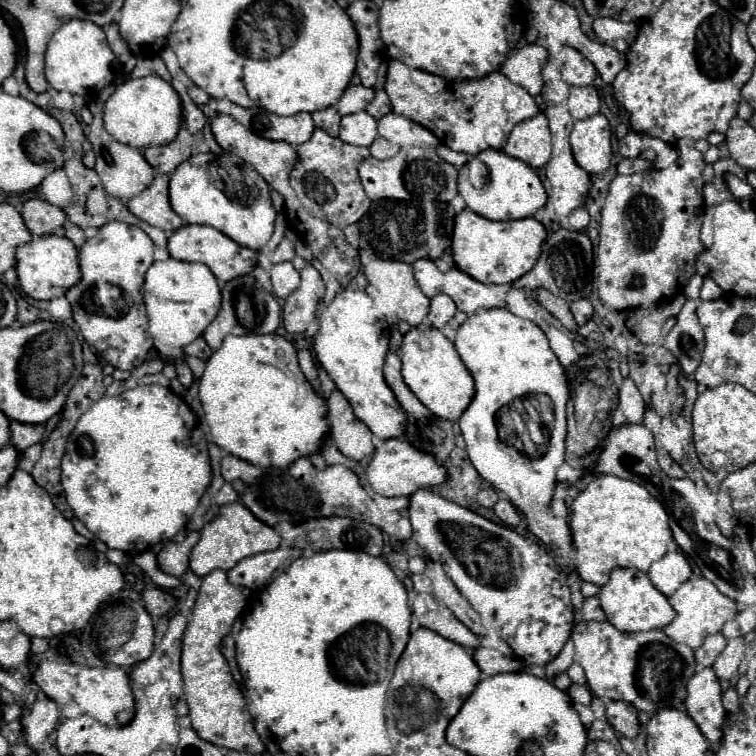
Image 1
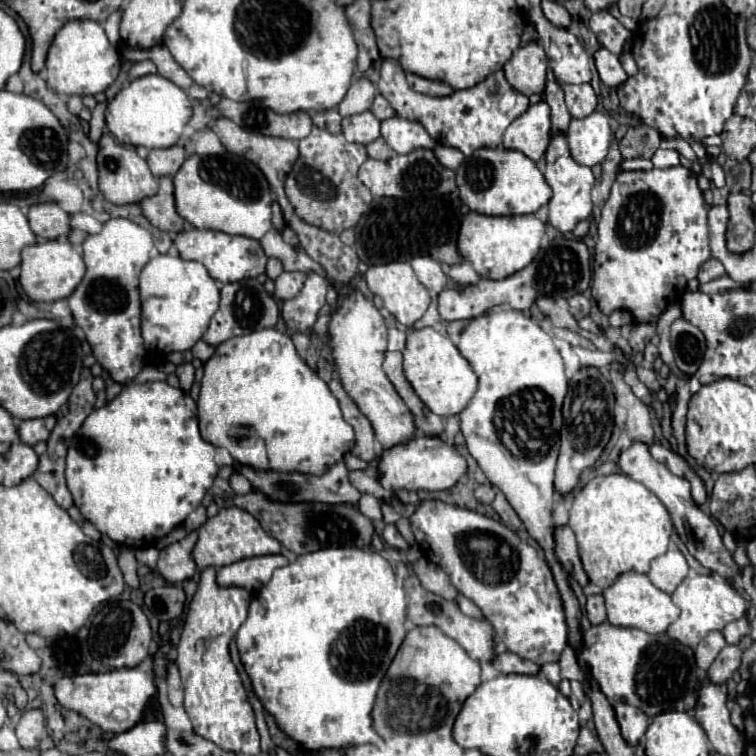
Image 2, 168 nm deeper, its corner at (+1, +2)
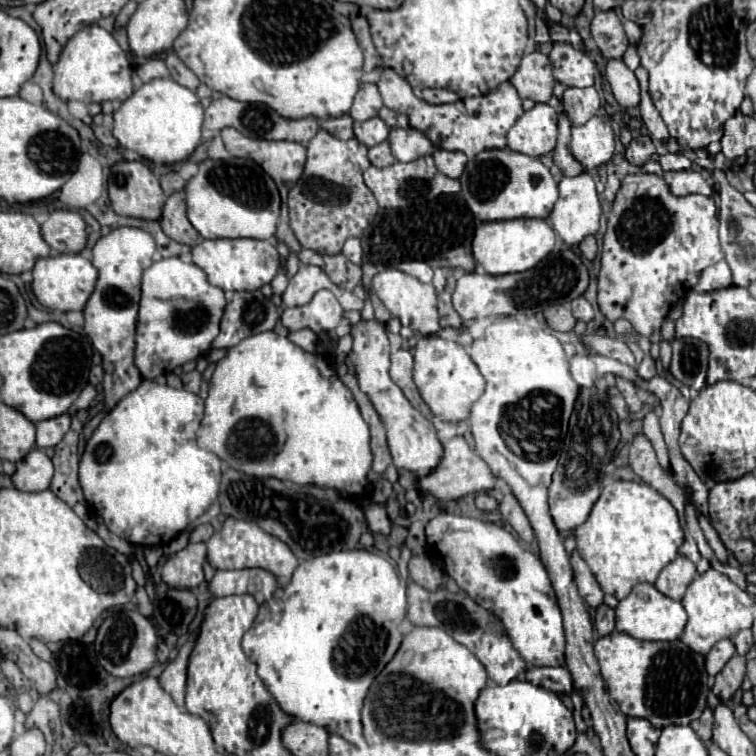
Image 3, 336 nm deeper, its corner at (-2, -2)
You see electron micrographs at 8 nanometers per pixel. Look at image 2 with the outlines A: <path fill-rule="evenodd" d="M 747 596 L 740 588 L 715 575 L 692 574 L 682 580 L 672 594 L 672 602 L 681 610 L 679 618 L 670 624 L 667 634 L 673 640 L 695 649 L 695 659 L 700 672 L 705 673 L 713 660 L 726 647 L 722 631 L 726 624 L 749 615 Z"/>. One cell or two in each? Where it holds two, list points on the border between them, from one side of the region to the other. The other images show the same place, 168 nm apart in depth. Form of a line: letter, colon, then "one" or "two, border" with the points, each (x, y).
A: two, border (720, 631), (709, 632), (698, 643), (696, 649)

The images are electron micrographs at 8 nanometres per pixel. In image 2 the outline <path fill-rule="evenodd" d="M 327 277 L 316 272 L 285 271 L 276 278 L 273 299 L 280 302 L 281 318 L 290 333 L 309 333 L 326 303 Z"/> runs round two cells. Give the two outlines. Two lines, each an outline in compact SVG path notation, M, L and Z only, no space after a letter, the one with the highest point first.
M285 271L276 278L273 299L282 303L291 300L302 291L306 283L308 273L300 271Z
M308 272L308 277L302 291L291 300L280 304L281 318L285 328L290 333L309 333L313 329L320 308L326 303L326 294L329 289L327 277L322 277L316 272Z

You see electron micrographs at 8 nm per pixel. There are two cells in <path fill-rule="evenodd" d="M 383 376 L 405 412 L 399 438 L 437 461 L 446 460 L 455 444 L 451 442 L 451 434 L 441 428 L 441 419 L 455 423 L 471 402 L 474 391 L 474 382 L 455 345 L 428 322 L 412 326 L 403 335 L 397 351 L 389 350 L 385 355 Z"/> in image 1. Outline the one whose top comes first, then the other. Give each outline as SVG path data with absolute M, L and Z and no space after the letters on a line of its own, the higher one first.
M428 322L412 326L397 349L401 377L424 406L441 419L455 423L473 397L474 382L461 362L455 345Z
M388 351L385 355L384 365L383 365L383 376L385 383L389 386L395 400L399 402L403 412L405 412L405 421L402 425L399 438L411 444L411 447L420 450L420 452L426 453L433 456L437 461L444 461L451 454L451 450L455 447L455 444L451 442L451 434L441 428L441 418L436 416L427 409L424 404L422 404L417 396L409 390L405 382L403 382L403 377L401 377L401 361L395 351Z

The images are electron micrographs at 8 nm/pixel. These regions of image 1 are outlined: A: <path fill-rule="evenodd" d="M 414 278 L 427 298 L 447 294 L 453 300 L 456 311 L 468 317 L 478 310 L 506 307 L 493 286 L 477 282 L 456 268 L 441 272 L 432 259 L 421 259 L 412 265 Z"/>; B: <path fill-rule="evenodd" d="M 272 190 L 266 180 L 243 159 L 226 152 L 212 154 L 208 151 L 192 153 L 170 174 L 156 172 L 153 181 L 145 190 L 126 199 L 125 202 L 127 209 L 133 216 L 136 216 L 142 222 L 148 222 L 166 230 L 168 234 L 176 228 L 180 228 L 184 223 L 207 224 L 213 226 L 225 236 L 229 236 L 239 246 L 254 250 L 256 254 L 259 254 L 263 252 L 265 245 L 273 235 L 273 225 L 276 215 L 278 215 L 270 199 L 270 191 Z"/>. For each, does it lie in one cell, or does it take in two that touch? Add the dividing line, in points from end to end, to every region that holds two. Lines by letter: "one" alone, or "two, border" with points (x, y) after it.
A: one
B: two, border (169, 174), (167, 183), (168, 203), (183, 223)

